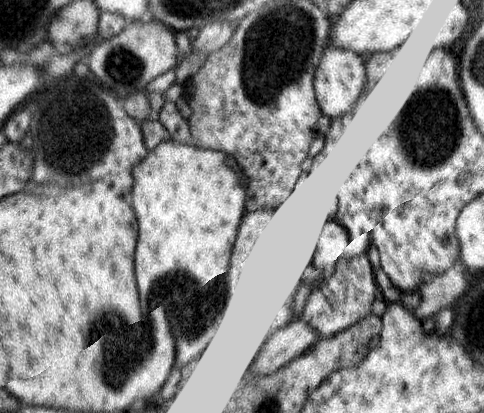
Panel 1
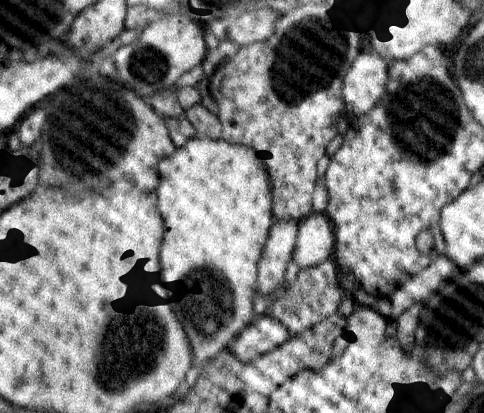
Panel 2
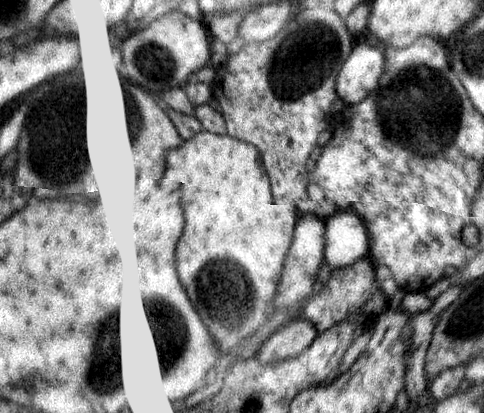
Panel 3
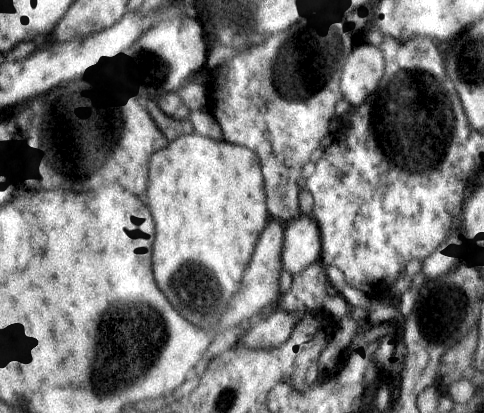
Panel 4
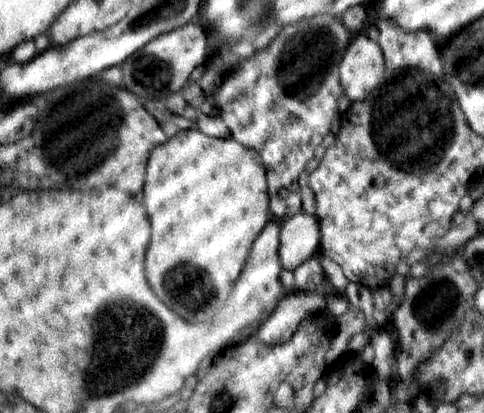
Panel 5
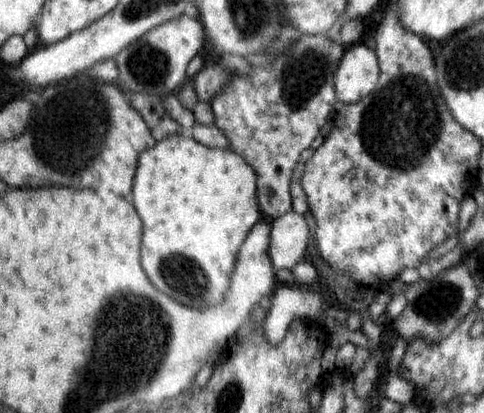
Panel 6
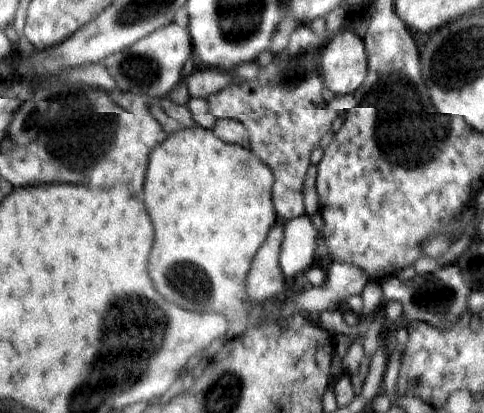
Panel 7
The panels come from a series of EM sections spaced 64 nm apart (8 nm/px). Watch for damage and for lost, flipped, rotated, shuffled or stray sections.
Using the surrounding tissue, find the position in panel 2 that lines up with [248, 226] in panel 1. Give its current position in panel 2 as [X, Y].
[281, 235]

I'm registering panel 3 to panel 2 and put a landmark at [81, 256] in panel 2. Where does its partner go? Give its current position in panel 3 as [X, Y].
[82, 264]

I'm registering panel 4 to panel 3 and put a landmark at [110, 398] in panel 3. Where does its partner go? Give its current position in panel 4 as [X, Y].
[117, 397]

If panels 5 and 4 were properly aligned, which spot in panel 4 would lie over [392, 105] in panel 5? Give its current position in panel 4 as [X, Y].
[390, 105]

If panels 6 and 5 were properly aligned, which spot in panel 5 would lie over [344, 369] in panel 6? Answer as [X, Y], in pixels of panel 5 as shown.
[349, 366]

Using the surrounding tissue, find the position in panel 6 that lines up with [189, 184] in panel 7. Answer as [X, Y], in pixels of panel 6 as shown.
[173, 186]

